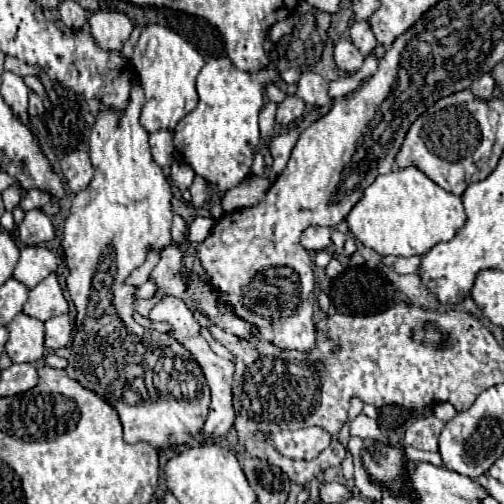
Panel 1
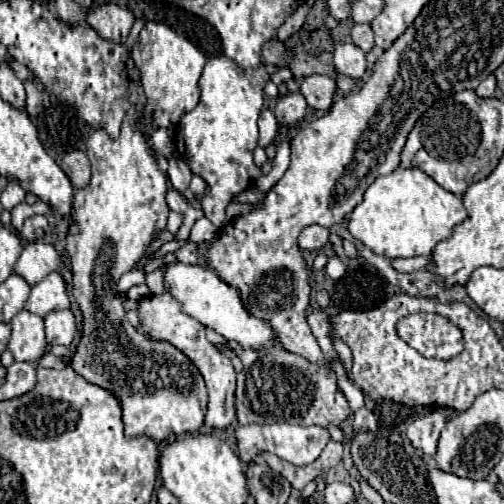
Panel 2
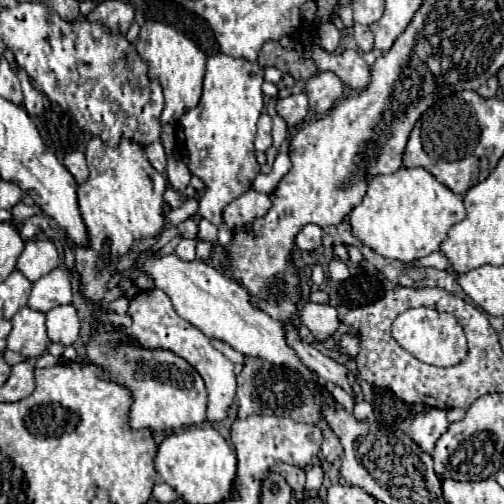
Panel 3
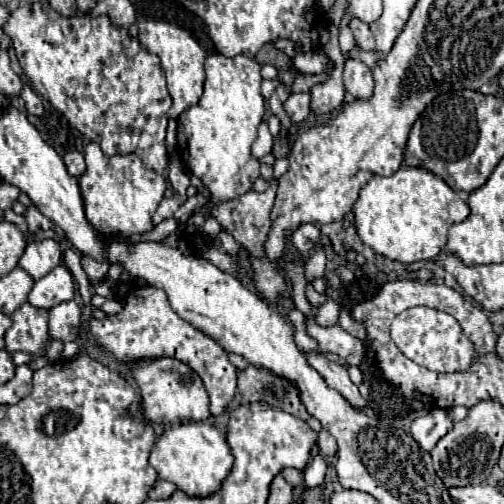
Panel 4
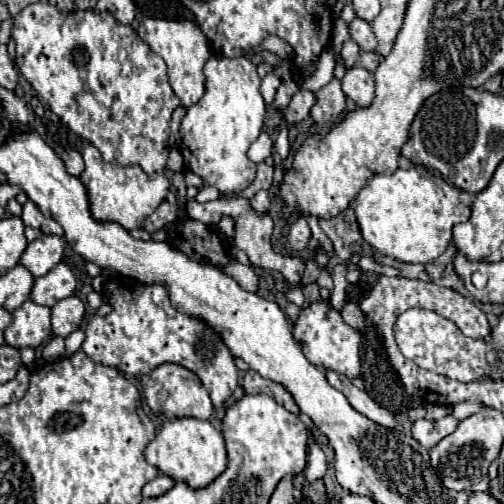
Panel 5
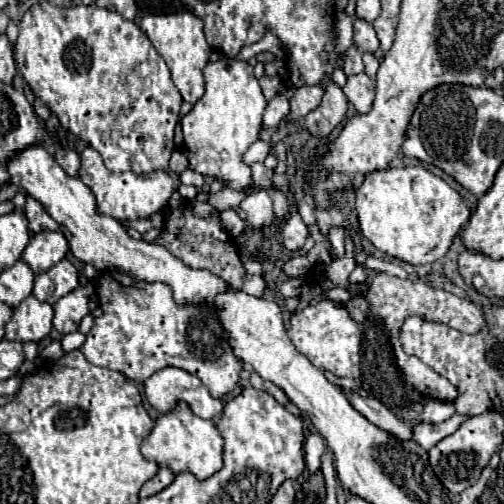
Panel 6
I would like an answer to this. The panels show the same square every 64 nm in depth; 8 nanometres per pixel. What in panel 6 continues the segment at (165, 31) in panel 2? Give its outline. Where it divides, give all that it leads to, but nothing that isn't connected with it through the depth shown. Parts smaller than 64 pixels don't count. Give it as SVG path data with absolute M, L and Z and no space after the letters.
M192 12L158 14L158 16L148 14L148 16L142 18L140 28L150 38L156 52L166 60L170 74L172 74L172 82L180 90L182 98L190 104L196 104L202 98L202 94L205 93L202 70L204 70L204 66L208 64L208 58L210 58L210 46L206 44L206 38L204 38L202 20L196 18Z

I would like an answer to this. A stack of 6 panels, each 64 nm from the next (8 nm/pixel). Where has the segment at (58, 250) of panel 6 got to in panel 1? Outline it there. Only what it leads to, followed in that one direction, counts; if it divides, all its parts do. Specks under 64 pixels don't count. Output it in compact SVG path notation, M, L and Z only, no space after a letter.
M26 246L20 252L20 260L14 268L14 278L20 280L26 288L34 288L48 274L56 272L56 256L44 246Z

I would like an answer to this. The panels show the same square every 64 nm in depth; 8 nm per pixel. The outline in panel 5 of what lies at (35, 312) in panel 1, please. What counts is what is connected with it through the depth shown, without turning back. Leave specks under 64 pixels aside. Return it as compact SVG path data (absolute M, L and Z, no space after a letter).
M60 262L48 274L36 278L30 300L40 306L52 308L58 300L72 296L74 290L76 290L76 276L68 264Z

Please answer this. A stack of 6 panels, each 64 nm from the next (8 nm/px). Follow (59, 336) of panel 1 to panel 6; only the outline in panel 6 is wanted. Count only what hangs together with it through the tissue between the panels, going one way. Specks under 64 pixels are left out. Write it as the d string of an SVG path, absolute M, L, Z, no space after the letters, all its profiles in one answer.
M76 288L70 294L62 296L54 304L54 328L64 336L78 330L80 320L88 314L88 292L86 288Z

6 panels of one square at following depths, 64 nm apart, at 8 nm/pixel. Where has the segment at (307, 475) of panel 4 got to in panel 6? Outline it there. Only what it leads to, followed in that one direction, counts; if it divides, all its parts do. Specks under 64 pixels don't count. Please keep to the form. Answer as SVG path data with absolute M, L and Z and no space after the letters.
M310 432L304 444L304 458L310 474L316 474L320 470L322 454L324 454L324 438L318 432Z

